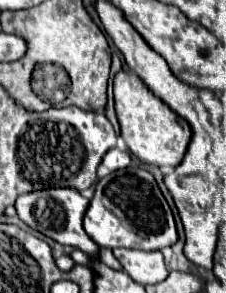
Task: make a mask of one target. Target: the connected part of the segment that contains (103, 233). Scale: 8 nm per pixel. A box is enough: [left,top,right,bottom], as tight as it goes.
[84,167,178,251]

